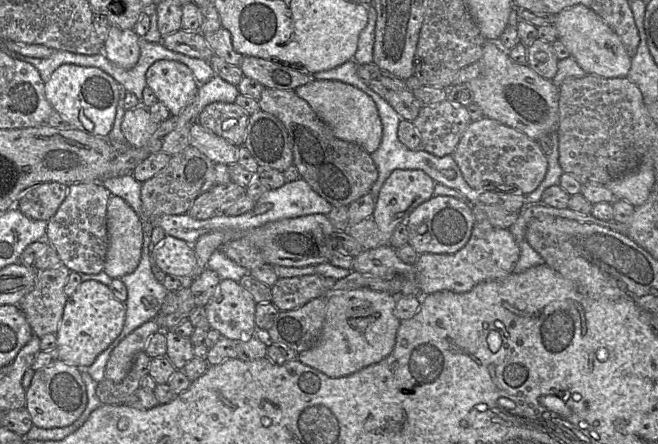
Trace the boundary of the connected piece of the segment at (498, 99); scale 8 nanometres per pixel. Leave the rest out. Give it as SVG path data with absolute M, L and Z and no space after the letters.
M486 41L479 60L482 61L482 72L467 85L473 93L473 102L482 109L485 117L515 128L537 141L543 134L558 131L560 90L551 80L539 76L528 64L514 62L497 41Z

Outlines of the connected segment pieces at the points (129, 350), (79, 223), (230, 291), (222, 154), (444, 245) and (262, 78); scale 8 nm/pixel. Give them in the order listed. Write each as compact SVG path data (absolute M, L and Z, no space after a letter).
M155 319L142 324L127 335L112 351L105 368L105 378L122 381L131 369L135 355L144 350L148 339L160 327Z
M73 183L66 197L48 220L46 240L57 251L61 263L79 274L98 274L104 269L108 249L106 212L111 196L102 183Z
M230 279L221 280L214 296L205 307L207 320L211 329L218 331L222 337L237 342L246 342L257 334L256 304L251 294L239 282Z
M196 122L190 128L189 145L197 148L215 164L225 164L227 166L237 164L238 147Z
M434 195L419 205L408 218L409 244L421 254L453 254L469 241L475 225L472 205L450 196Z
M243 56L239 68L243 76L251 78L266 88L295 90L314 80L313 74L298 71L284 63L252 56Z

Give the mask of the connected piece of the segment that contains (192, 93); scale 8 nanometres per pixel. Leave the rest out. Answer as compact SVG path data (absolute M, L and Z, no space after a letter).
M159 60L147 70L146 86L163 103L171 116L176 116L190 105L198 92L199 83L191 69L173 60Z

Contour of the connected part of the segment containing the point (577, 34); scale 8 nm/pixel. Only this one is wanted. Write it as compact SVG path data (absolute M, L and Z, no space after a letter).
M583 4L566 8L556 15L554 26L570 56L587 74L605 78L627 77L631 68L631 56L627 53L620 37L592 9Z

